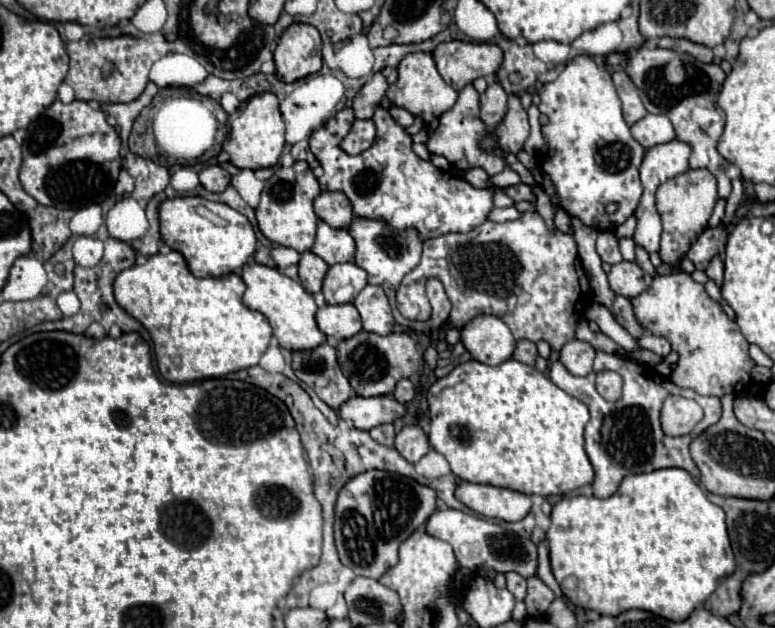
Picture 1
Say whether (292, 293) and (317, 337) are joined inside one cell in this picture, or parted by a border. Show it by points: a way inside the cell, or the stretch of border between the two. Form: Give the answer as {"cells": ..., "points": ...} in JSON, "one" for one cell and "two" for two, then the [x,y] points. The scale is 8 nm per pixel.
{"cells":"one","points":[[297,318]]}

